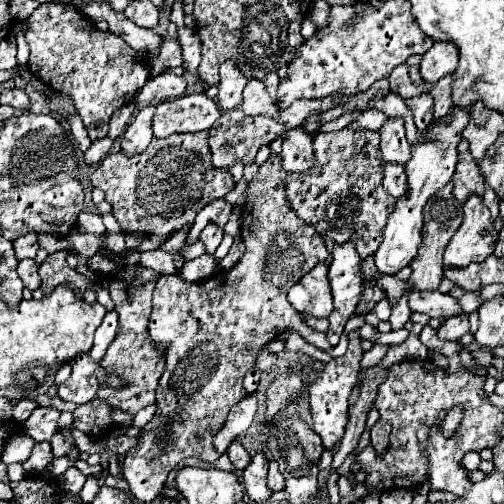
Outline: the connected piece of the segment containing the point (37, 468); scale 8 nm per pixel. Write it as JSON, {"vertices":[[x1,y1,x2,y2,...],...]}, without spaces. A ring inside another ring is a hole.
{"vertices":[[36,442,28,460,22,462,24,472,42,472,52,460,52,452,50,452,50,444,48,442]]}

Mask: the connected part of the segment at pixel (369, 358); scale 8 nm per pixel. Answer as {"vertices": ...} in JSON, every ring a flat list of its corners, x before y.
{"vertices":[[374,344,368,352,364,352,364,356,362,356,362,362,360,362,360,366,362,368,370,368,370,366,376,366,384,356,386,356,386,350,388,350,388,346,382,346,382,344]]}

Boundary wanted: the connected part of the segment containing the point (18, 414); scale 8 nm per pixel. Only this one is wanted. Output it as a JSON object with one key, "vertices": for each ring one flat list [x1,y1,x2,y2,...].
{"vertices":[[21,400,13,407,13,419,23,423,37,407,38,404,36,404,36,402,32,402,32,400]]}

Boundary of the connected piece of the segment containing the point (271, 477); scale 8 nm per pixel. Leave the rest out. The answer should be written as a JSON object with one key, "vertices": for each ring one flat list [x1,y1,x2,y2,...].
{"vertices":[[270,460,270,470,268,470,268,488,270,490,282,490,284,488,284,476,278,470,278,464]]}

